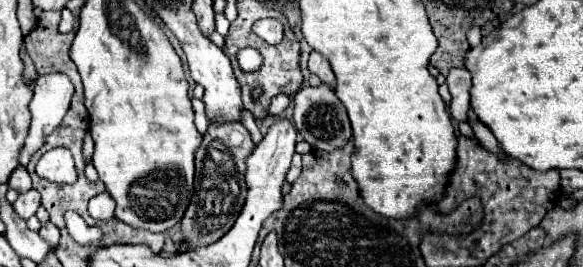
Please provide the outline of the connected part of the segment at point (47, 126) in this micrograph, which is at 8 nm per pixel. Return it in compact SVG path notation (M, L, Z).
M49 73L49 75L37 77L35 95L29 105L33 119L31 119L29 135L19 153L19 165L27 167L33 153L39 151L41 145L45 143L45 137L51 131L55 131L55 127L59 127L59 123L63 121L69 109L73 91L75 87L71 79L63 73Z

